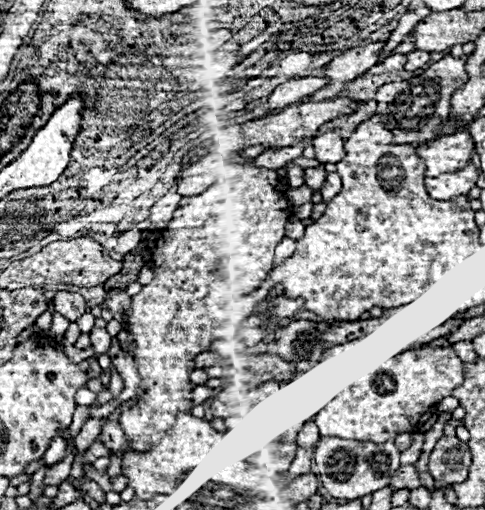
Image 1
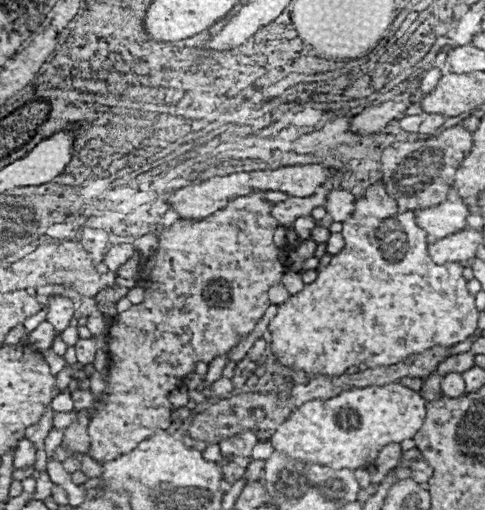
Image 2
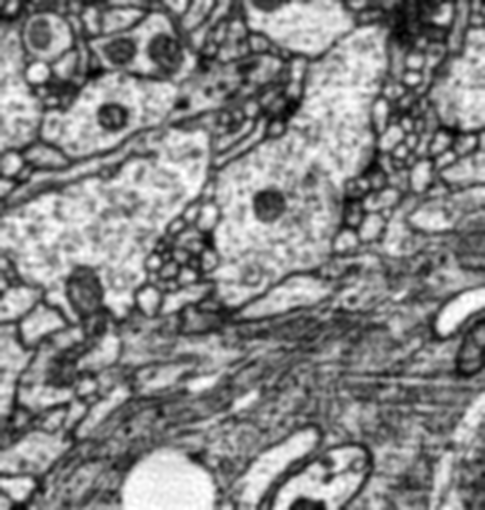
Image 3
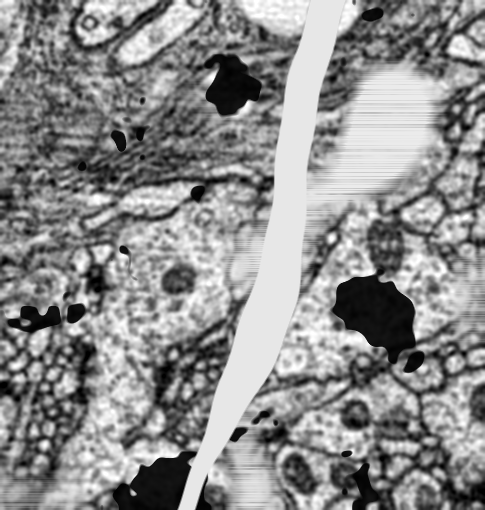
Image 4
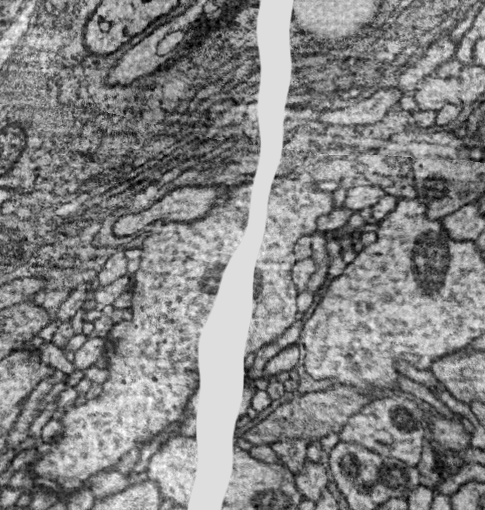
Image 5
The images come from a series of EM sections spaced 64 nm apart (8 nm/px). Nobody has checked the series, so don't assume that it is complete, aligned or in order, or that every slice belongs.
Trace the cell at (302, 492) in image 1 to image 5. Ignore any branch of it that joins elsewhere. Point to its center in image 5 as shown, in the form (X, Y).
(312, 483)

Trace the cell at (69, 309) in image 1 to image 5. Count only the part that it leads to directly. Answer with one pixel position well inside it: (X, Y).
(70, 307)

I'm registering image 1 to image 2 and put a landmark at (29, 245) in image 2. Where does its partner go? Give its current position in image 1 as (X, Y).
(36, 246)

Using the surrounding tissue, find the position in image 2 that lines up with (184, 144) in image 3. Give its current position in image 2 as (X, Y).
(295, 358)

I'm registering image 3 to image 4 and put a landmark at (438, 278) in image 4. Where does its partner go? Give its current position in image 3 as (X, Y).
(27, 253)

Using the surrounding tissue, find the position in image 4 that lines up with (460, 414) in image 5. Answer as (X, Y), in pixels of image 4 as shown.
(407, 409)

